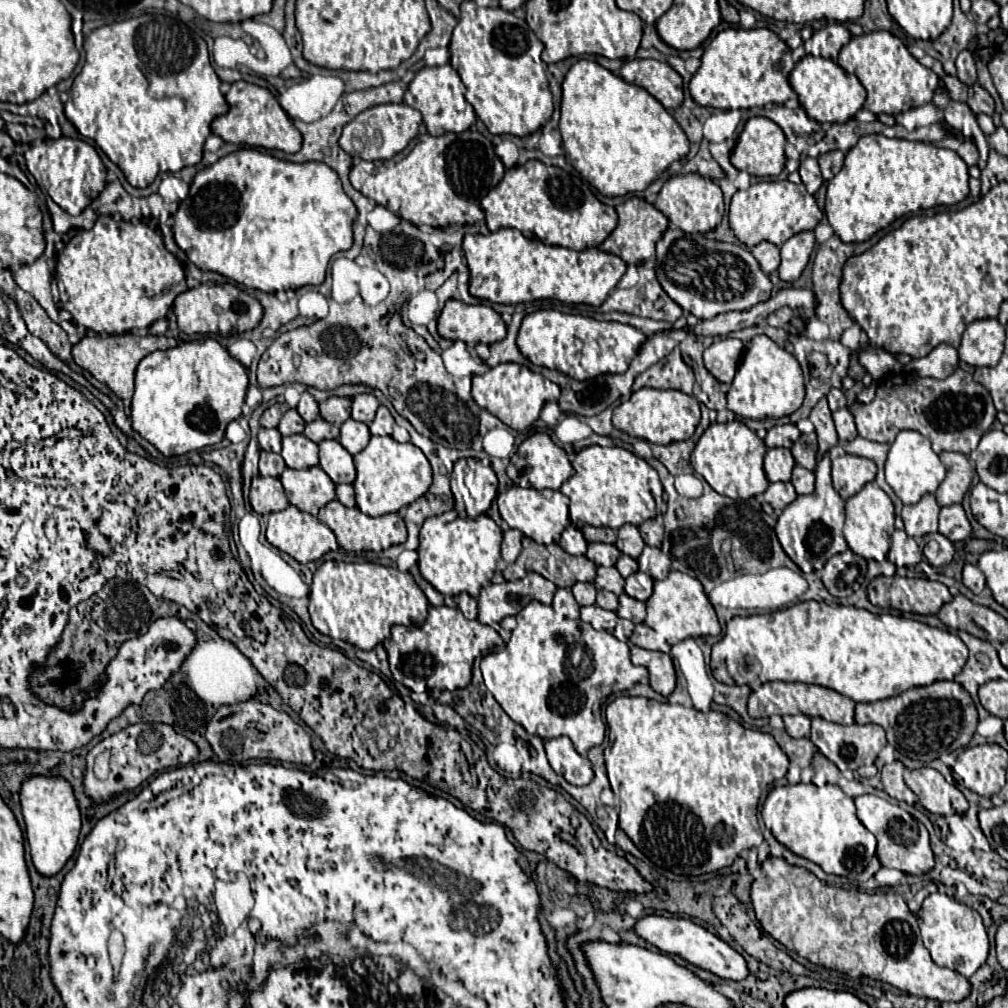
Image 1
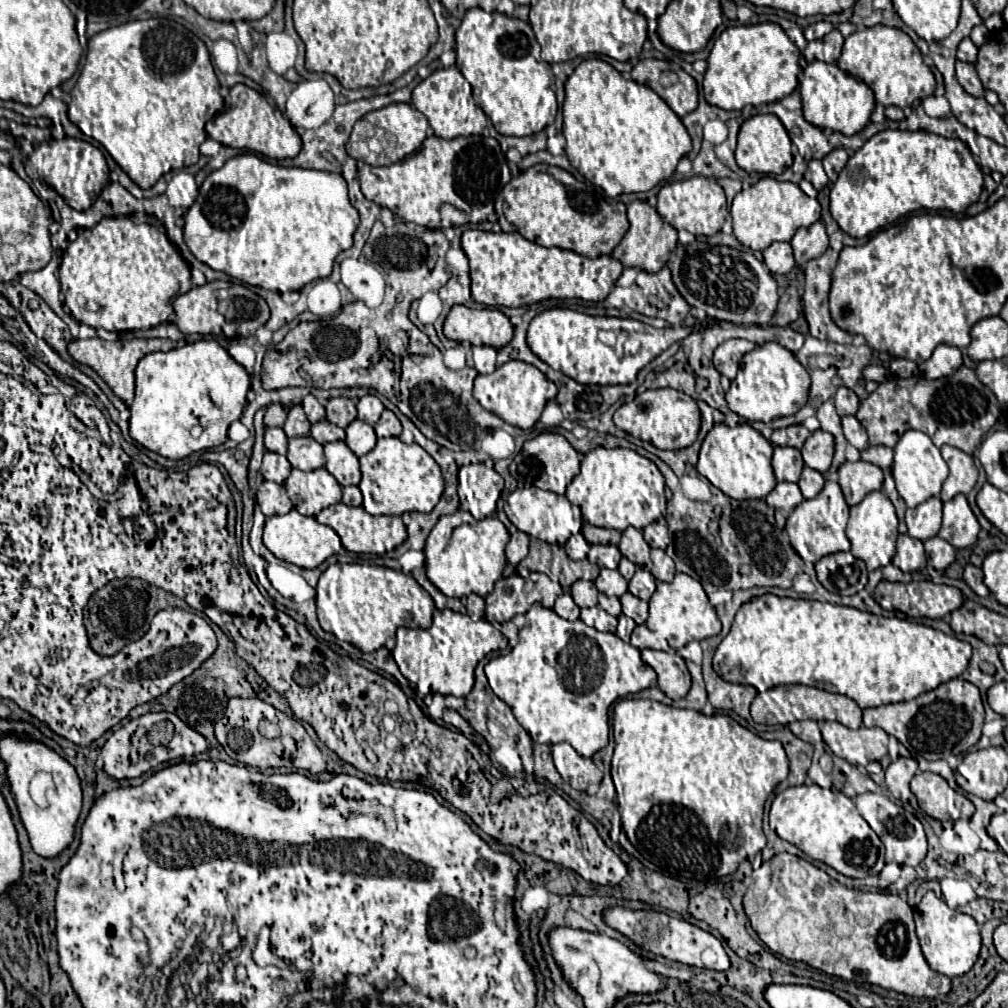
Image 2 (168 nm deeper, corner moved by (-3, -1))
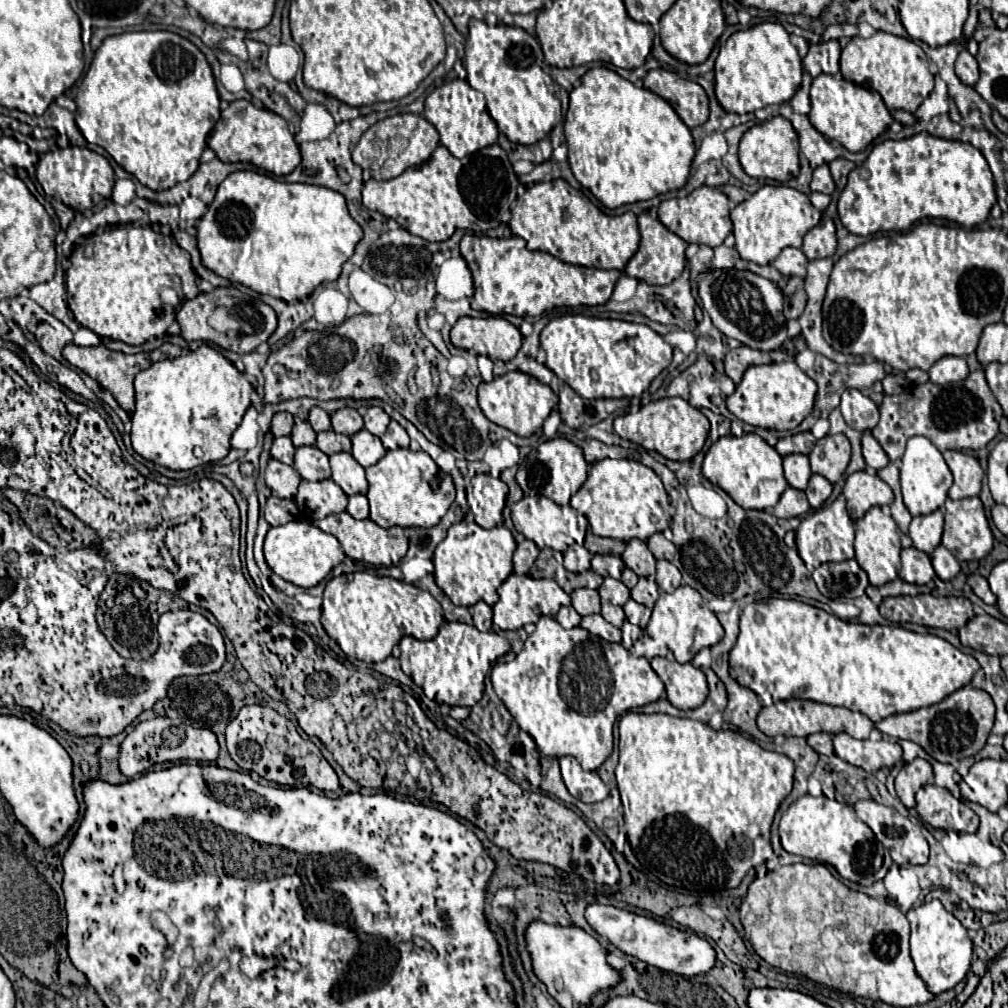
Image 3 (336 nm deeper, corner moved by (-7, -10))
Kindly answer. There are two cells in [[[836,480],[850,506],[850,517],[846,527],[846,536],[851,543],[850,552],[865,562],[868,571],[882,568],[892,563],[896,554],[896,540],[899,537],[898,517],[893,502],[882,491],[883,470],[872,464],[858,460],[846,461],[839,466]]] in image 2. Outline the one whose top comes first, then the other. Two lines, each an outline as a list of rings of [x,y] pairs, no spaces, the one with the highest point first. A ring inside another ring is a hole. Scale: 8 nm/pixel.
[[[846,461],[839,466],[836,480],[851,507],[859,504],[869,492],[882,489],[884,474],[879,466],[871,462]]]
[[[882,489],[869,492],[859,504],[850,507],[850,517],[846,527],[846,536],[851,543],[850,552],[865,562],[868,571],[882,568],[892,563],[896,554],[896,540],[899,537],[898,517],[893,502]]]

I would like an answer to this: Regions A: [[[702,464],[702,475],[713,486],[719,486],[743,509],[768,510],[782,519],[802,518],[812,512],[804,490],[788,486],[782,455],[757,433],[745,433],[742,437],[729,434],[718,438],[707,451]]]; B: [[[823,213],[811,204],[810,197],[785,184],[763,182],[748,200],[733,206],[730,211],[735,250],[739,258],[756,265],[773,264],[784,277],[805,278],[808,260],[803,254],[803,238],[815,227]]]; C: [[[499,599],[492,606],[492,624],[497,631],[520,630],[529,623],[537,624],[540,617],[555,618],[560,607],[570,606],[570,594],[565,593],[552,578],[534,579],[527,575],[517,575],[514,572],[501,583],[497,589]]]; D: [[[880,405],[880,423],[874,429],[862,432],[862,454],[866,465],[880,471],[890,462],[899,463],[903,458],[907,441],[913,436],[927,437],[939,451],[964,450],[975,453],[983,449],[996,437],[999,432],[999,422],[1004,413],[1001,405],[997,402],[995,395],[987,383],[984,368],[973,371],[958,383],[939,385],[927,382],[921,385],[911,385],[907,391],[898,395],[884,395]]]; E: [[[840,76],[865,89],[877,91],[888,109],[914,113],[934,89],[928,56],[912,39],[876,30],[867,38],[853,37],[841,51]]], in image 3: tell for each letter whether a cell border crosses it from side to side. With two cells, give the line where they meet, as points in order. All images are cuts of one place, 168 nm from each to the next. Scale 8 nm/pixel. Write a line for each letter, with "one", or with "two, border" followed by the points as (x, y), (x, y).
A: two, border (787, 485), (778, 498), (771, 510)
B: two, border (801, 248), (787, 246), (772, 263)
C: one
D: two, border (871, 432), (870, 434), (890, 461)
E: one

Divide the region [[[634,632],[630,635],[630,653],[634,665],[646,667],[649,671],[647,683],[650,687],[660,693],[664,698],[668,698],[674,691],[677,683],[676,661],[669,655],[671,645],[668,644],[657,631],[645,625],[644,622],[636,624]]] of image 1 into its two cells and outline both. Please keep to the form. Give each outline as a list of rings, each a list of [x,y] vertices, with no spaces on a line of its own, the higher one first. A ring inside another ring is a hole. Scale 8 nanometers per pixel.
[[[644,622],[636,624],[633,631],[632,635],[630,635],[630,645],[637,645],[642,649],[662,651],[662,653],[666,654],[670,653],[671,645],[657,631],[645,625]]]
[[[630,645],[630,653],[634,665],[648,669],[647,683],[650,687],[664,698],[668,698],[677,683],[676,661],[673,657],[662,651],[642,649],[637,645]]]

